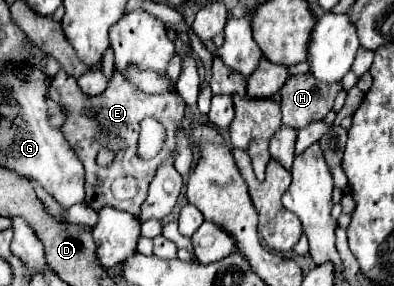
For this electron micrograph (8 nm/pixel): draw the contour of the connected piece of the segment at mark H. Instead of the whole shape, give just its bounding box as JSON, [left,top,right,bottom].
[280,74,340,130]

